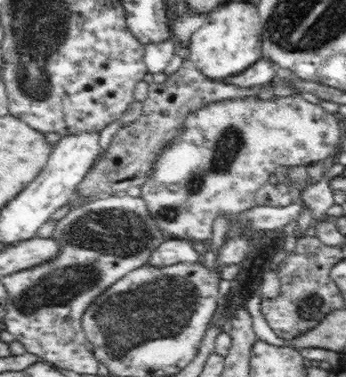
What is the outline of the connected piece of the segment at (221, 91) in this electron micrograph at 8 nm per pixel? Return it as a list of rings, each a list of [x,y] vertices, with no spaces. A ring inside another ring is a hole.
[[[185,59],[182,67],[173,75],[167,75],[165,82],[149,85],[149,96],[142,104],[141,116],[121,127],[114,135],[104,159],[97,161],[84,181],[77,186],[75,200],[88,197],[89,194],[109,195],[125,193],[129,187],[140,186],[149,179],[156,157],[161,150],[178,135],[185,117],[198,108],[214,102],[253,98],[258,95],[264,85],[254,88],[241,88],[227,85],[206,78],[197,67]]]

